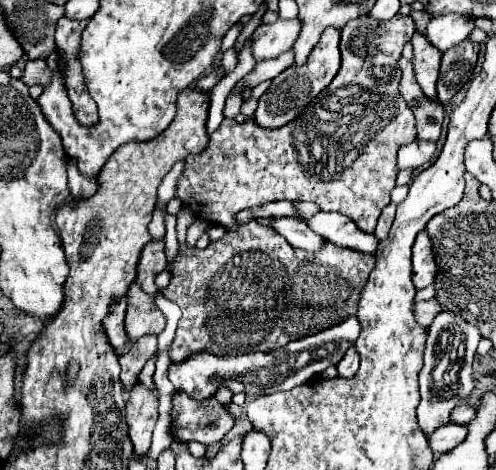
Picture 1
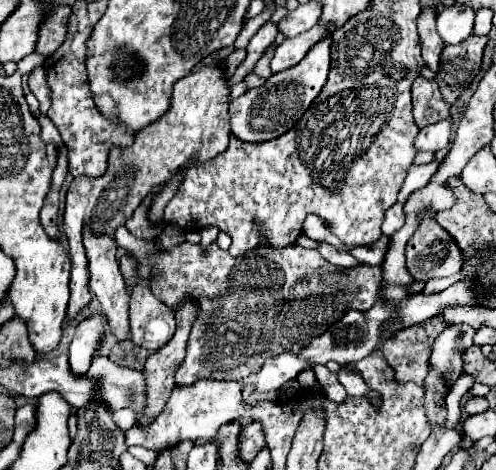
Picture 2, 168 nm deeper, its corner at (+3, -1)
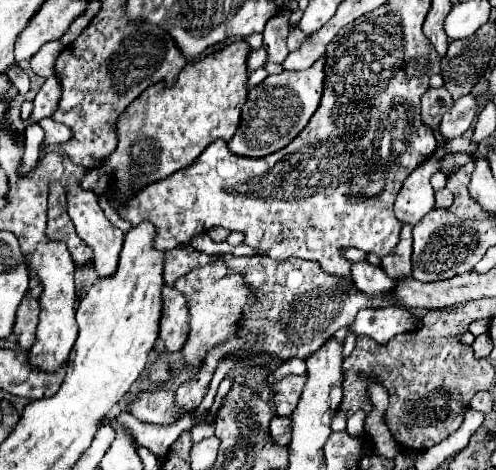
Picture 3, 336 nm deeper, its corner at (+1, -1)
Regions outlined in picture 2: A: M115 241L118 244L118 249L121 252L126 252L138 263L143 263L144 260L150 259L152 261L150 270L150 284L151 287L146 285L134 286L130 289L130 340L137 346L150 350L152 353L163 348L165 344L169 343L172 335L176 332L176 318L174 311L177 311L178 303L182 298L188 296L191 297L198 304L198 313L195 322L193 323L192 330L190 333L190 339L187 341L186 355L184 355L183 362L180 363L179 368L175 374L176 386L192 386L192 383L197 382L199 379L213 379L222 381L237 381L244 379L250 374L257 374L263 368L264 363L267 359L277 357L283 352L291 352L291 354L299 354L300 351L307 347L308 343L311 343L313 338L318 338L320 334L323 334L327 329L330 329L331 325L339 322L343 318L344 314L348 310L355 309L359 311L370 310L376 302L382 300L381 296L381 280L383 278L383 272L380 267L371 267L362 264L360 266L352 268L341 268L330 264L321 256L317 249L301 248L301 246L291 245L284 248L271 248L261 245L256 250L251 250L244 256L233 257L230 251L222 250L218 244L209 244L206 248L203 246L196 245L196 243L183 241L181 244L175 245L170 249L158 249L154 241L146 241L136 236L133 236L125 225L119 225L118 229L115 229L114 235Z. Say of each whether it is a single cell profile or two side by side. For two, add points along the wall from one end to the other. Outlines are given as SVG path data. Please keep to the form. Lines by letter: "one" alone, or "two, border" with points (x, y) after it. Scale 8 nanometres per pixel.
A: two, border (150, 287), (150, 290), (161, 301), (174, 310)

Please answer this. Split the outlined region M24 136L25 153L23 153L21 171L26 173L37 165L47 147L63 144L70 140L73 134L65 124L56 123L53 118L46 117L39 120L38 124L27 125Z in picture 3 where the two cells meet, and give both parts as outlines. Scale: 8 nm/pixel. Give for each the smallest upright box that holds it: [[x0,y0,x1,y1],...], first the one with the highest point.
[[38,117,73,153],[21,124,45,172]]

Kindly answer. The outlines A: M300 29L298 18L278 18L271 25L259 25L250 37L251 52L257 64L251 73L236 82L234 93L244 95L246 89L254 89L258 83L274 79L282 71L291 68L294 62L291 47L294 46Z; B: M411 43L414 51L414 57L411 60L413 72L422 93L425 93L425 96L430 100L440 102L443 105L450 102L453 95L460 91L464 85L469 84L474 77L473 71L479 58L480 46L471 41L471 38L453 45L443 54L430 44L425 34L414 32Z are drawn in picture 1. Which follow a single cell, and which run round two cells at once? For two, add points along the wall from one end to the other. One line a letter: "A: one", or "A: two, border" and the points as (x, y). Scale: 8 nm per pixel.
A: two, border (290, 50), (286, 50), (273, 58), (262, 60), (257, 64)
B: two, border (442, 54), (436, 80), (437, 100)

